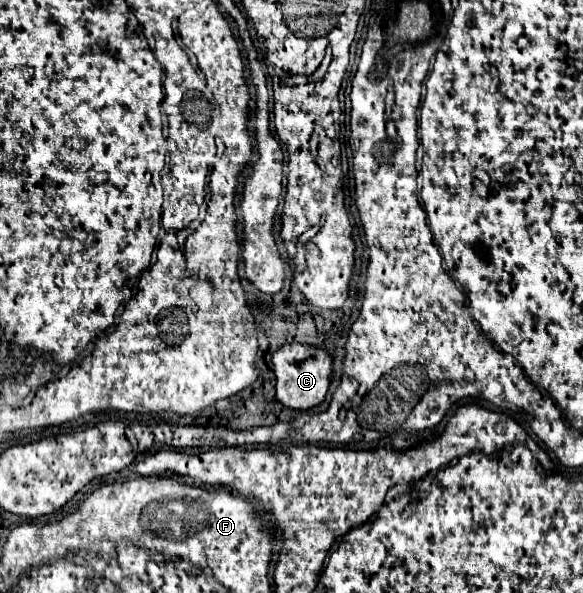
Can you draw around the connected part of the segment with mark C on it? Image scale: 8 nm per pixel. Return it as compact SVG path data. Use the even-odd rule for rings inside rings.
M287 344L273 354L273 372L277 376L277 400L293 410L311 410L325 400L331 374L333 374L333 356L323 348L307 344Z

